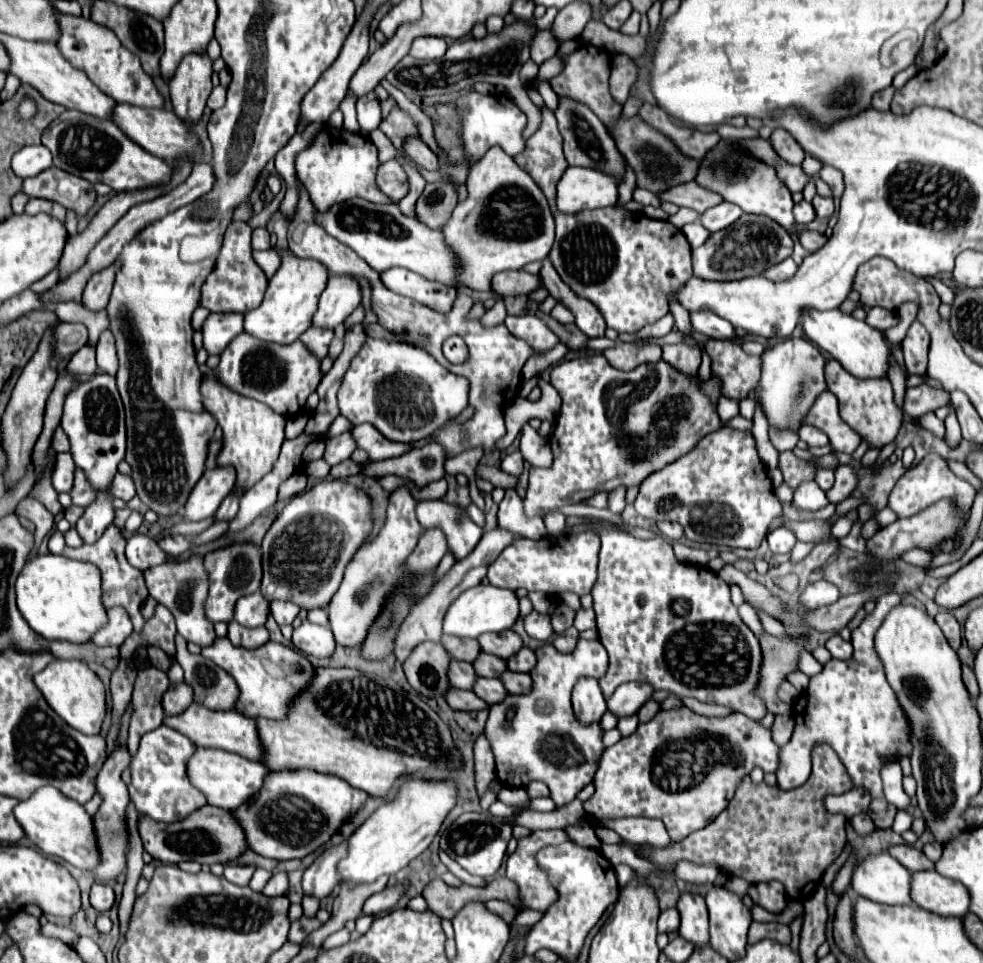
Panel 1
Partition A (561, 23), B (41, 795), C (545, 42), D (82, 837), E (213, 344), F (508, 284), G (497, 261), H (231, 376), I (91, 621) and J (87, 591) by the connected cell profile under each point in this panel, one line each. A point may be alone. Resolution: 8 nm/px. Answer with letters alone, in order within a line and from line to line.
A
B D
C
E
F
G
H
I J

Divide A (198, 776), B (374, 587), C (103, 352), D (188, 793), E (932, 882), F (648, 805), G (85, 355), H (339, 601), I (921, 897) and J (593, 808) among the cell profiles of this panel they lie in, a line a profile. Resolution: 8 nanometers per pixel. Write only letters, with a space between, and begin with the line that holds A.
A
B H
C
D
E I
F J
G

